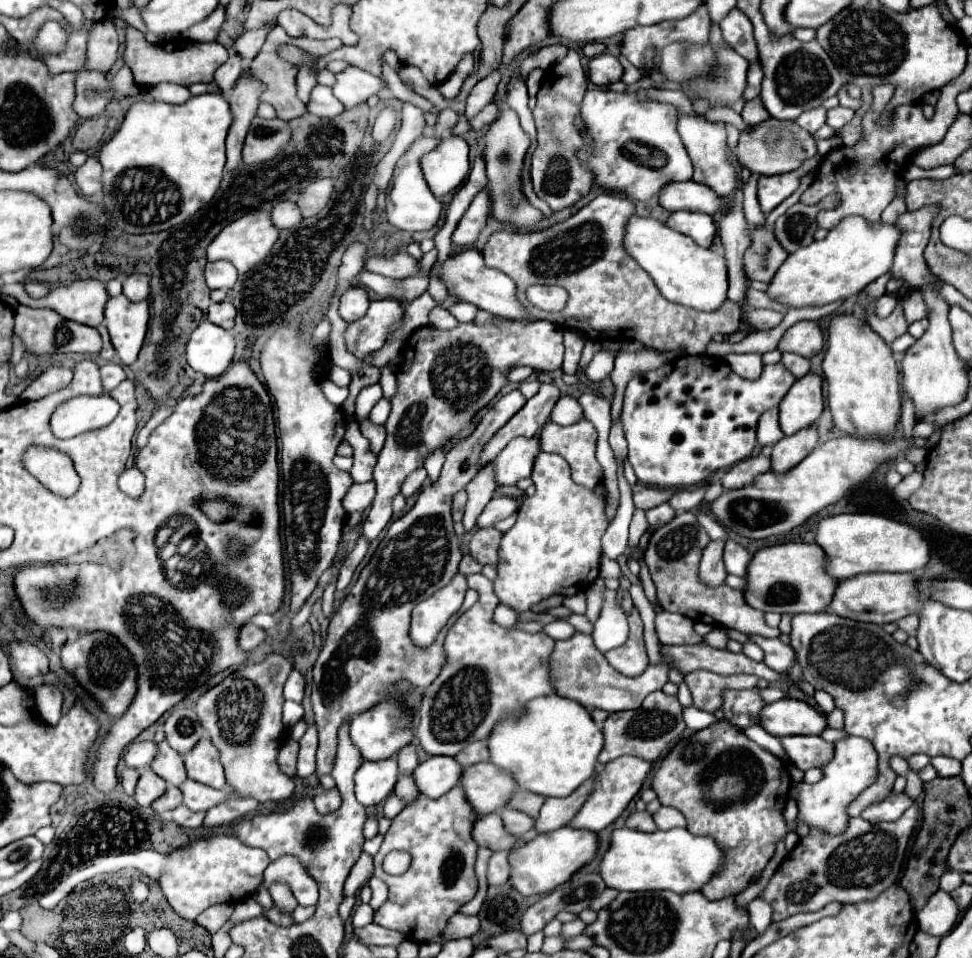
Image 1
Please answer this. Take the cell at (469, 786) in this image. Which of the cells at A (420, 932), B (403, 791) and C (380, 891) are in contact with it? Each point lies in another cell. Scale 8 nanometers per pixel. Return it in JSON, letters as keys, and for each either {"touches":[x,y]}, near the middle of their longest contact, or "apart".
{"A":{"touches":[468,801]},"B":"apart","C":"apart"}

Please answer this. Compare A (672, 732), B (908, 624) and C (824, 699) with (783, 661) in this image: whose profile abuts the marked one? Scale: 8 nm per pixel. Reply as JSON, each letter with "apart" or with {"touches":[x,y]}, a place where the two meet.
{"A":"apart","B":"apart","C":"apart"}

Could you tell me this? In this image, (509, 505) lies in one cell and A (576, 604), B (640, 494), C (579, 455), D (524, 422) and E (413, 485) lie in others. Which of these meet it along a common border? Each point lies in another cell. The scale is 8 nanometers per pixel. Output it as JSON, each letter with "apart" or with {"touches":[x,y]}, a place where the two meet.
{"A":"apart","B":"apart","C":"apart","D":"apart","E":"apart"}

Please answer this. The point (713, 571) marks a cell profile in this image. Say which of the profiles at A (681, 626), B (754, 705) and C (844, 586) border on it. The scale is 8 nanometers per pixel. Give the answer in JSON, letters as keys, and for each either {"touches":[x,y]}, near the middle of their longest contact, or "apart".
{"A":"apart","B":"apart","C":"apart"}

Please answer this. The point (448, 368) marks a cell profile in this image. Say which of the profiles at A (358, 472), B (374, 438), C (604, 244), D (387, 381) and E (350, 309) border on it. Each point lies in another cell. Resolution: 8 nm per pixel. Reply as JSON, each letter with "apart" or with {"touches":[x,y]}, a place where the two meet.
{"A":{"touches":[373,467]},"B":{"touches":[384,440]},"C":{"touches":[545,320]},"D":{"touches":[395,386]},"E":"apart"}

